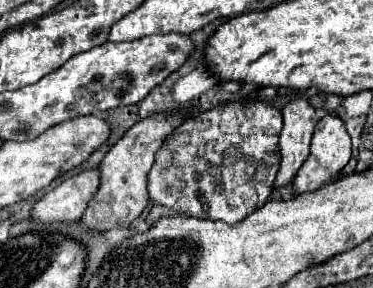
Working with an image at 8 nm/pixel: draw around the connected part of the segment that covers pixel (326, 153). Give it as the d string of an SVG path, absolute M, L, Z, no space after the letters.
M324 115L314 129L314 137L312 137L312 145L310 145L310 157L304 161L302 169L294 177L294 183L292 183L294 193L300 195L300 193L320 189L328 181L336 179L348 161L350 161L350 137L346 133L342 119L336 115Z

